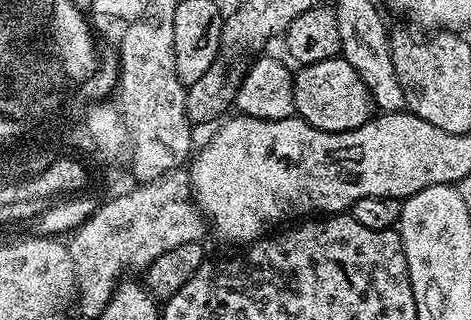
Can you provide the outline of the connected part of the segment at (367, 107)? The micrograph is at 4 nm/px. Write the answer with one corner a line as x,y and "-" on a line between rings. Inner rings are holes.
343,57
328,58
302,65
293,77
293,109
296,117
323,132
347,132
374,117
375,107
369,89

